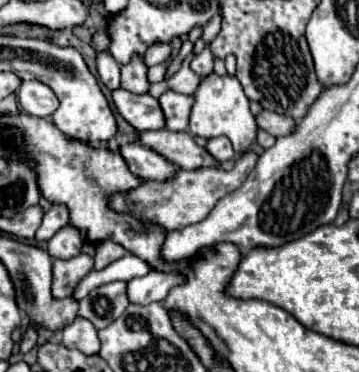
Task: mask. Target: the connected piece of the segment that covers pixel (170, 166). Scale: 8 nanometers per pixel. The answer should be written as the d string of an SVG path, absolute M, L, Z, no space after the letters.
M125 144L119 148L119 154L125 158L129 170L143 180L169 182L177 174L177 166L173 162L143 144Z

